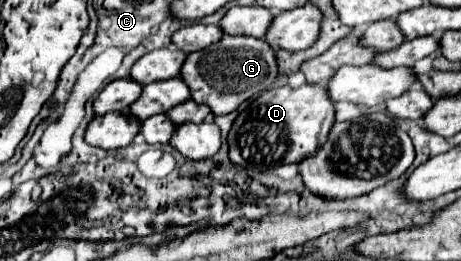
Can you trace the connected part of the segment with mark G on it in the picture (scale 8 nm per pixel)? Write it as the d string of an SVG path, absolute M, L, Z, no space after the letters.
M223 36L205 50L191 52L181 66L179 78L189 86L191 98L197 104L207 104L215 116L233 112L253 94L271 88L277 78L275 52L267 42L253 36Z

